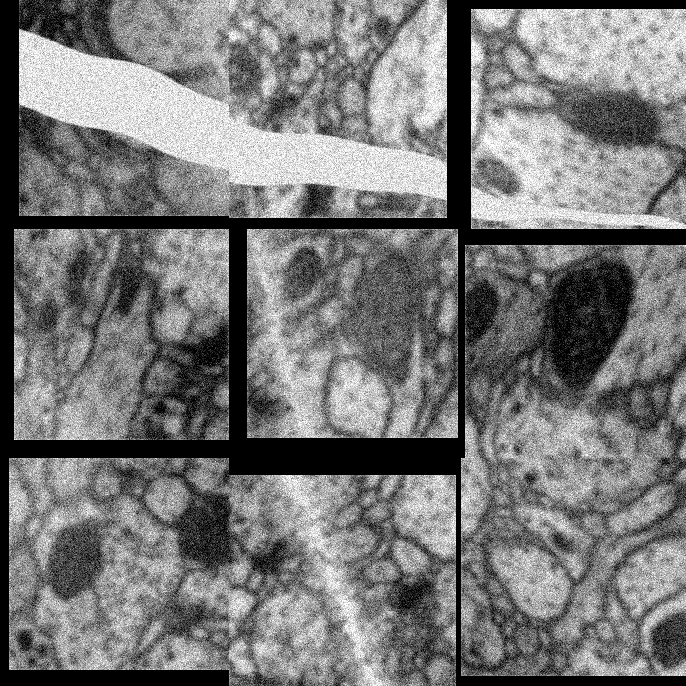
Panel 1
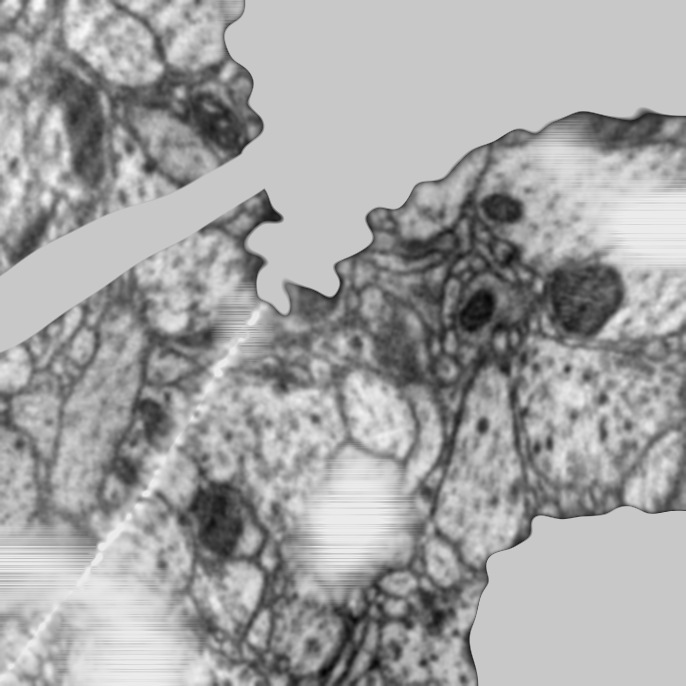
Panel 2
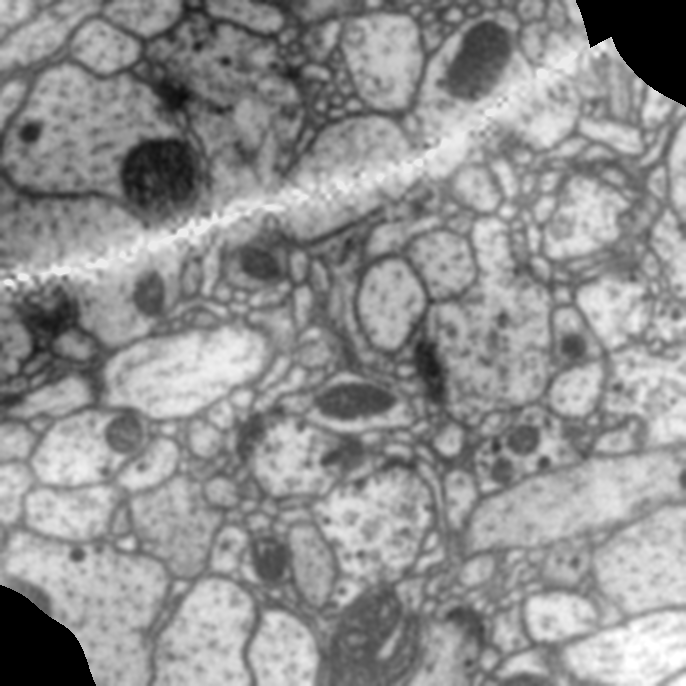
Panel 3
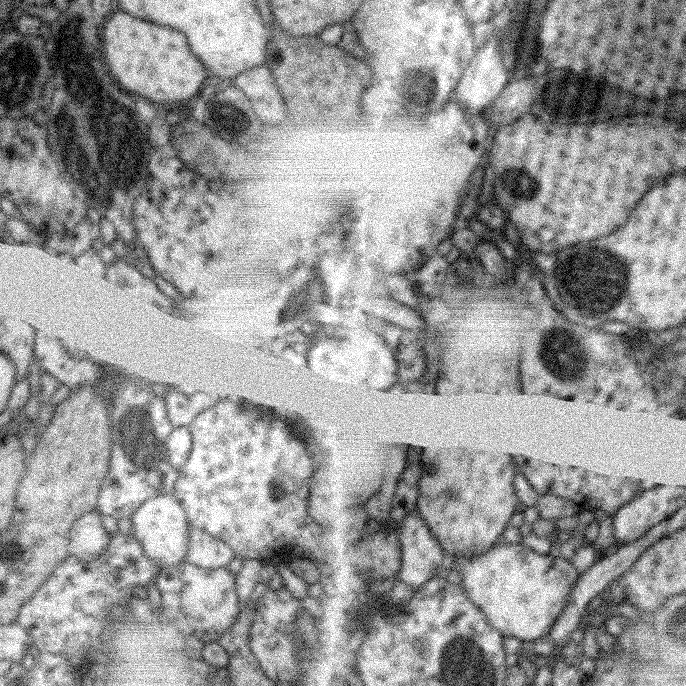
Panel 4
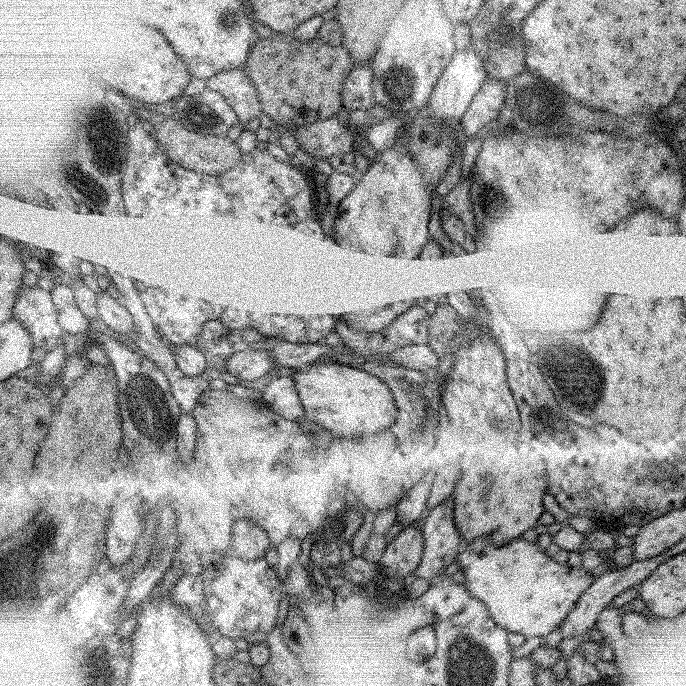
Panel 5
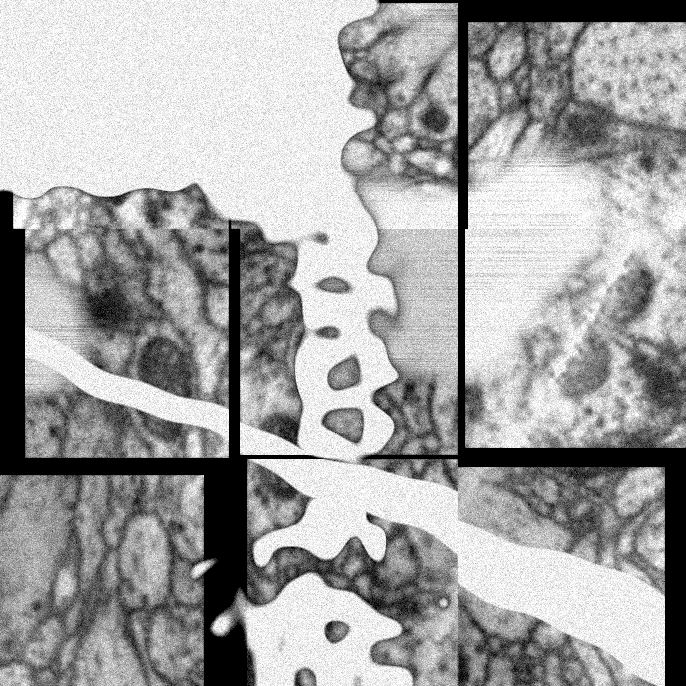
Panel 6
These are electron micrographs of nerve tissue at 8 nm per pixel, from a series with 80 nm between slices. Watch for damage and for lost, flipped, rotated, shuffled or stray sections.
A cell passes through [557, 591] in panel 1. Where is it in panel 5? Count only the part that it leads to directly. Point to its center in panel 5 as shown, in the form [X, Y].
[531, 594]

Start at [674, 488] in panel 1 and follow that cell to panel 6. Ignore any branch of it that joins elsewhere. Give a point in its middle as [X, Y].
[646, 483]

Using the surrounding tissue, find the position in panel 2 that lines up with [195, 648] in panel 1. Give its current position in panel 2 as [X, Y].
[201, 653]

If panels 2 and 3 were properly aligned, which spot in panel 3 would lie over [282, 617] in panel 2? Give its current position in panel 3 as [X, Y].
[590, 249]

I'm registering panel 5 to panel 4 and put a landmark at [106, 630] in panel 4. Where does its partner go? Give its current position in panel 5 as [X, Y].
[139, 636]

